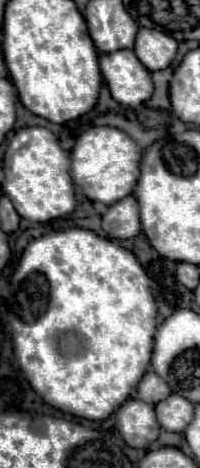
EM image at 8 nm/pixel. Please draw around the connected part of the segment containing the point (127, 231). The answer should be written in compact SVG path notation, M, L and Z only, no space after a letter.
M127 196L107 208L103 214L103 230L113 240L129 240L141 232L139 204L135 196Z

